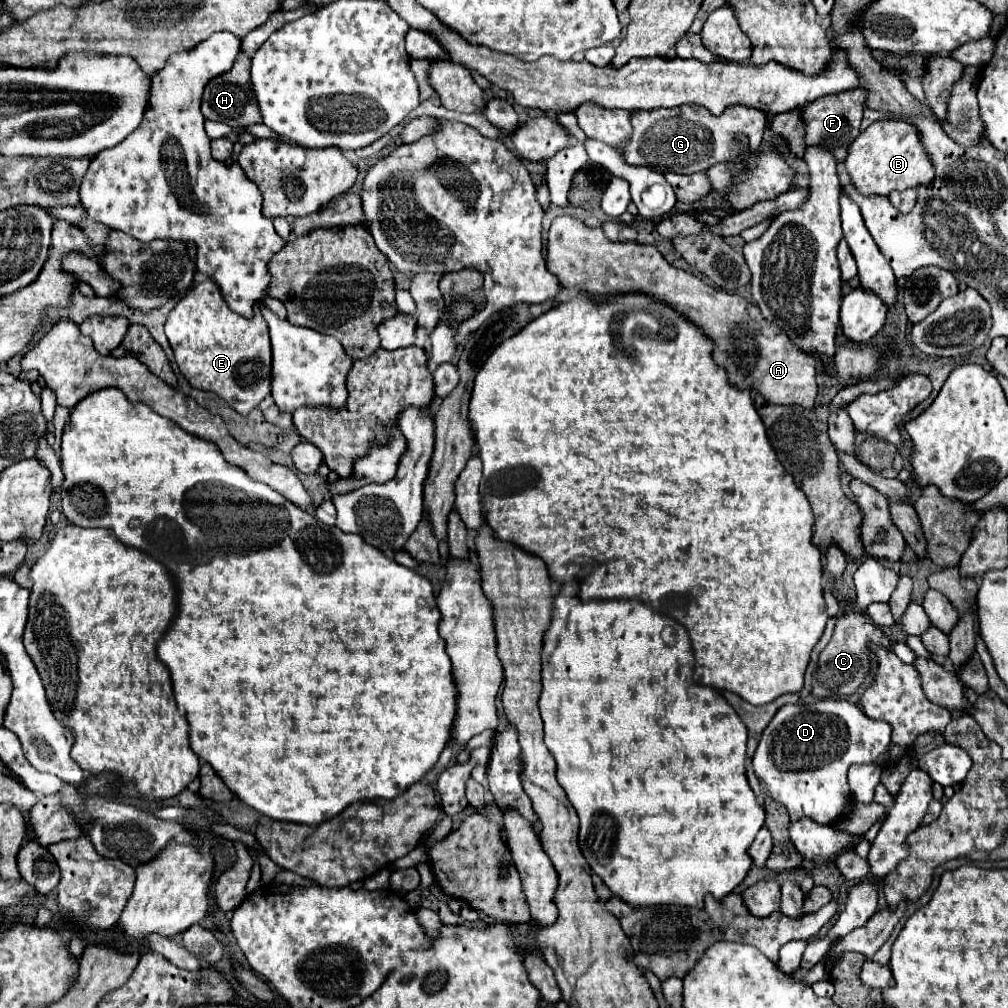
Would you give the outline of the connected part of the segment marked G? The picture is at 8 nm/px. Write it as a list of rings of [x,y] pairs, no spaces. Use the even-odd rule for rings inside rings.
[[[680,105],[672,109],[634,111],[630,113],[630,123],[632,137],[620,149],[620,155],[628,165],[644,165],[650,169],[660,169],[660,173],[700,173],[738,155],[734,133],[744,133],[750,147],[758,149],[764,135],[766,115],[758,109],[742,105],[732,105],[722,115],[712,115],[700,105]]]

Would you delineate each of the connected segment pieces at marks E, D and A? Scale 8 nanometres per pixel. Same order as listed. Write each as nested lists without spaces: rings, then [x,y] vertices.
[[[212,279],[194,285],[178,301],[178,305],[168,315],[164,329],[166,329],[170,347],[174,351],[176,363],[192,387],[220,395],[240,415],[248,415],[270,393],[270,361],[272,361],[272,357],[270,357],[270,337],[268,337],[266,321],[262,319],[260,311],[256,311],[254,319],[248,321],[248,319],[240,317],[238,313],[234,313],[232,309],[228,309],[218,285]]]
[[[822,699],[806,705],[784,705],[764,729],[752,767],[770,797],[788,809],[792,821],[810,817],[820,825],[836,825],[852,799],[848,769],[856,763],[876,763],[890,743],[890,725],[866,717],[854,703]]]
[[[562,215],[556,217],[548,231],[546,267],[554,273],[562,287],[576,287],[594,295],[610,295],[614,291],[644,291],[664,299],[688,319],[692,319],[710,339],[714,339],[714,361],[726,367],[730,383],[740,389],[756,389],[768,403],[802,405],[814,409],[818,393],[816,357],[802,353],[784,329],[766,321],[760,309],[742,295],[716,291],[692,273],[672,267],[654,245],[610,243],[600,227],[592,229],[582,221]]]

